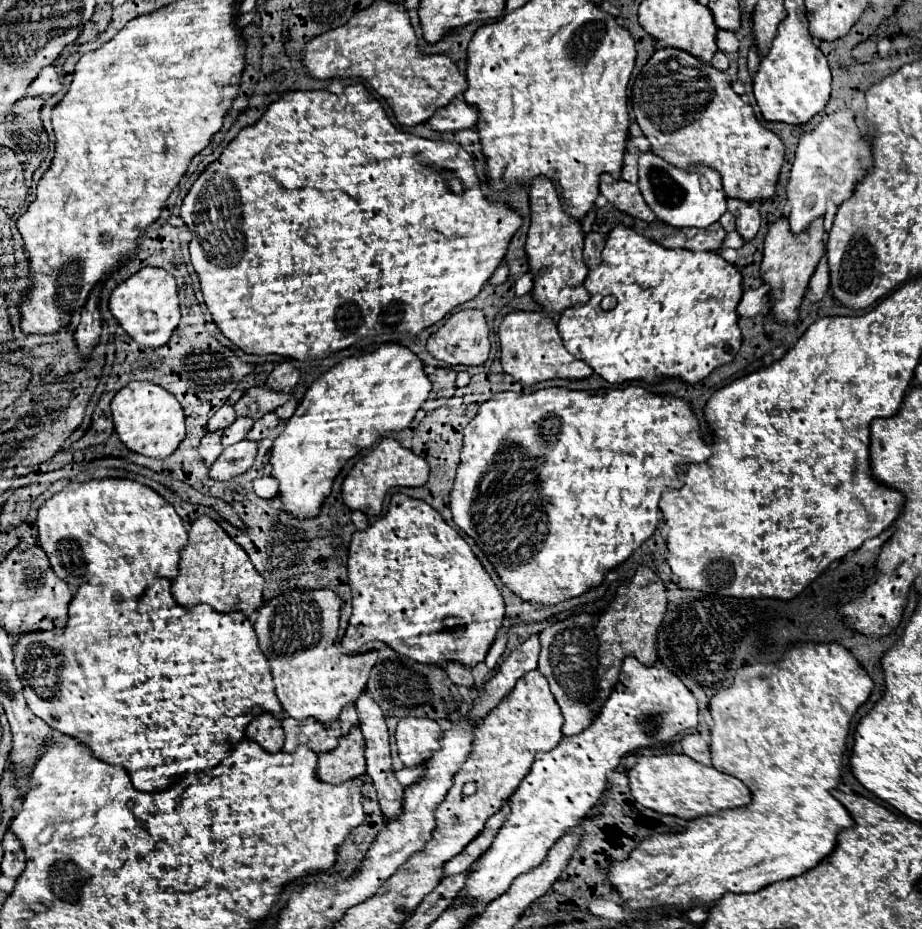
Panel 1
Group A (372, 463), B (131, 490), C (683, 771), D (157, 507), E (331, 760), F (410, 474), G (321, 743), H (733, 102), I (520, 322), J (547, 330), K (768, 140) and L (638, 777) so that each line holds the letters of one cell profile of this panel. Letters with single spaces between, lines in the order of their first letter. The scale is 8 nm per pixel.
A F
B D
C L
E
G
H K
I J

